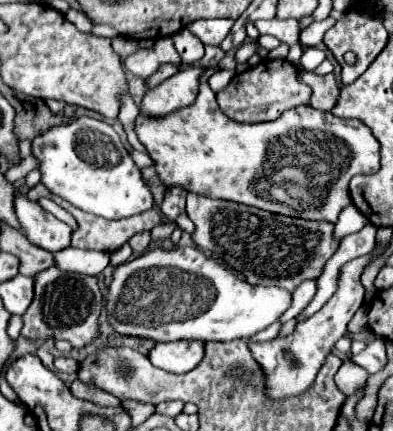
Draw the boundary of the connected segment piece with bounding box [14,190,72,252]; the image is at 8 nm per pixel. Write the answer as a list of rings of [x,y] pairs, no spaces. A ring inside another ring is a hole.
[[[16,190],[14,208],[16,208],[16,216],[22,224],[22,230],[32,244],[36,244],[48,252],[60,252],[62,248],[70,246],[70,234],[72,234],[70,226],[60,222],[46,210],[42,210],[38,202],[28,200],[26,196],[22,196]]]

